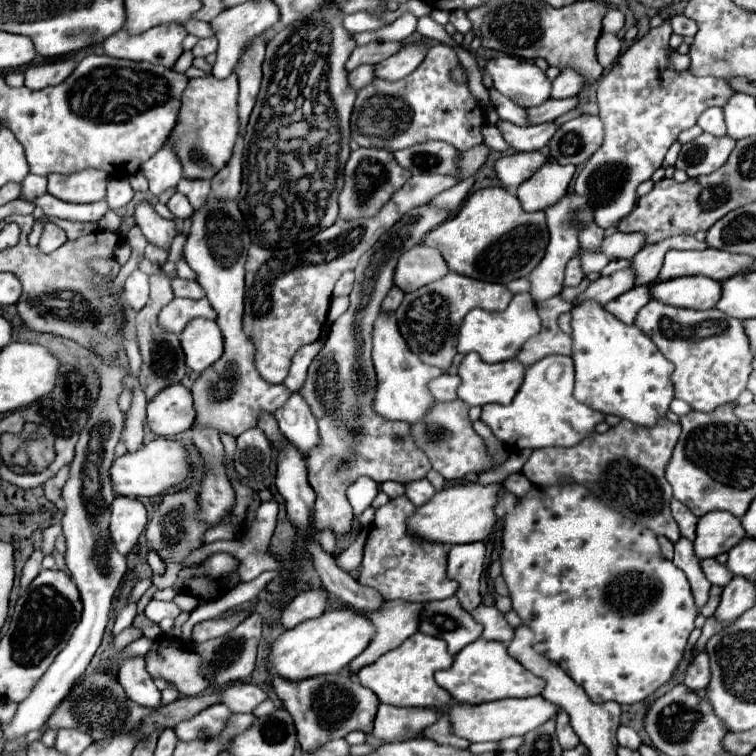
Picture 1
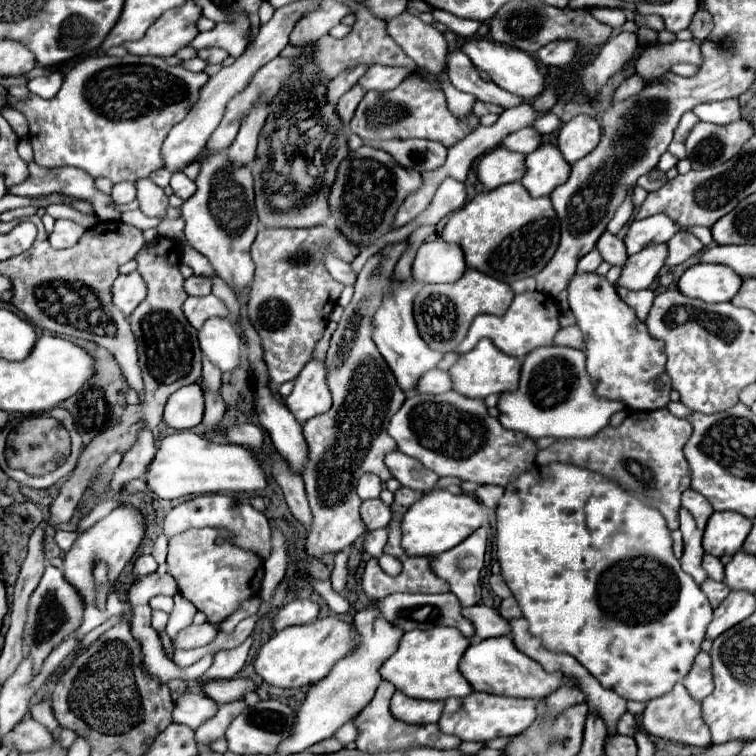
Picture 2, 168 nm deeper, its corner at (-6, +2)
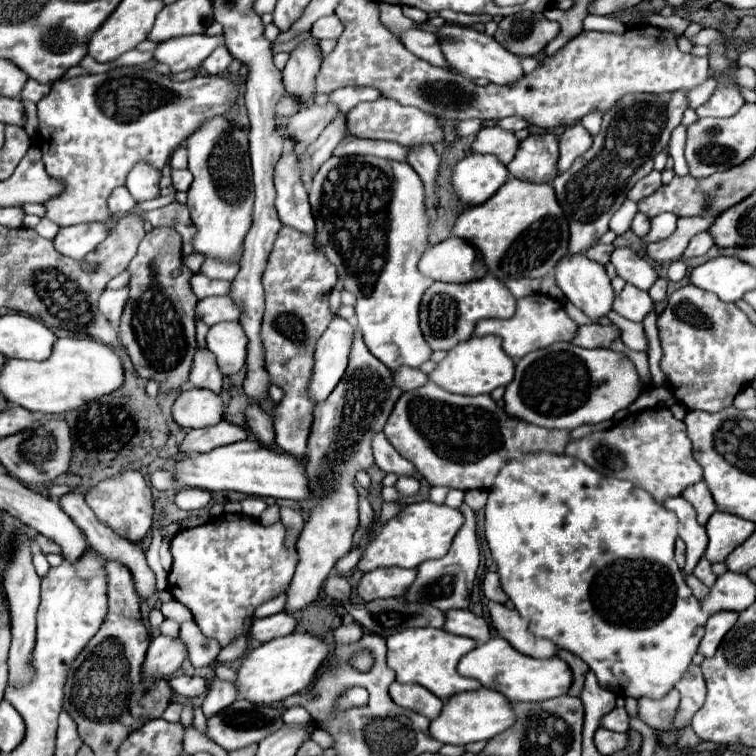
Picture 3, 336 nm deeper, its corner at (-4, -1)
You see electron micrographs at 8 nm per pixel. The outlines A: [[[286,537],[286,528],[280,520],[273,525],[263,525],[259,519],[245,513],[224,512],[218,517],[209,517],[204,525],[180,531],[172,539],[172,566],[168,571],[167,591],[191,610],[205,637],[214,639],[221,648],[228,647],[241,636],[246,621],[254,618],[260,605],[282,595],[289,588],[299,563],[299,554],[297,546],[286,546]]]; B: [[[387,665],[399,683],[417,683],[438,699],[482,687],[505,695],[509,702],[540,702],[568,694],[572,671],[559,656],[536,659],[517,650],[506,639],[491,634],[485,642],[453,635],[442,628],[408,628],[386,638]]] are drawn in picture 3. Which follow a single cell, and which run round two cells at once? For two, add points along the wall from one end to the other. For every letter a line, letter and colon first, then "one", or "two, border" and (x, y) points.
A: one
B: two, border (478, 642), (458, 661), (456, 669), (464, 676), (475, 678), (482, 685)

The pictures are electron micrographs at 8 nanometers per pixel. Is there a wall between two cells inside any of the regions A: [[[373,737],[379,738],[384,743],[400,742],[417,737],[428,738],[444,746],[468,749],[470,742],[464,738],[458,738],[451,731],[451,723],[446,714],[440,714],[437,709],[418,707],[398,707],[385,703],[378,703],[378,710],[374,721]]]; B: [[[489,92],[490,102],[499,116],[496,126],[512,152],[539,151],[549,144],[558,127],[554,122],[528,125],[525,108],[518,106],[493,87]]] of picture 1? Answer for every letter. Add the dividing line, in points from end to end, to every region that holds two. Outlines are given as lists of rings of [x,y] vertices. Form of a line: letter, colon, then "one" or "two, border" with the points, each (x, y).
A: two, border (441, 714), (435, 721), (425, 727), (418, 736)
B: two, border (499, 120), (504, 118), (517, 125), (528, 125)

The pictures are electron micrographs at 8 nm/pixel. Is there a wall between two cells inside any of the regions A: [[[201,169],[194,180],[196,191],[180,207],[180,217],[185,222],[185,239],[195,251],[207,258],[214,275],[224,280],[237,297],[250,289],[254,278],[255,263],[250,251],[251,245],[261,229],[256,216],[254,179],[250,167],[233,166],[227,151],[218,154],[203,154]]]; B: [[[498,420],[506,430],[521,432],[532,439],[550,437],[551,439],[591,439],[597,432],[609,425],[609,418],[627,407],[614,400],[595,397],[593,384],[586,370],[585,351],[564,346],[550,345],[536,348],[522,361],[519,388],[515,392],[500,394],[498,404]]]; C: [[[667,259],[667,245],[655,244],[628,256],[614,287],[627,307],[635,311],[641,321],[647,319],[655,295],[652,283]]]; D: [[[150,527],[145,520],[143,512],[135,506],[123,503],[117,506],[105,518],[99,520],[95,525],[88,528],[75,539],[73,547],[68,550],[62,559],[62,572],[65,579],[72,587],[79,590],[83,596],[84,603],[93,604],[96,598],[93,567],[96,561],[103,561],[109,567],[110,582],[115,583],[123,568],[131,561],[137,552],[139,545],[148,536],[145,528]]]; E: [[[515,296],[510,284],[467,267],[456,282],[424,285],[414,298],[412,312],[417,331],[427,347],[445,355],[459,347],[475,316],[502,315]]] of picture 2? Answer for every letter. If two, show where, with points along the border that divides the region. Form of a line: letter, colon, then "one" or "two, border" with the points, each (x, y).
A: one
B: one
C: two, border (650, 288), (631, 290), (619, 287), (617, 289)
D: one
E: one

